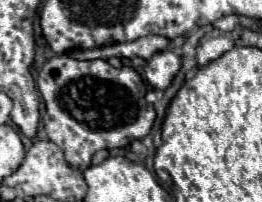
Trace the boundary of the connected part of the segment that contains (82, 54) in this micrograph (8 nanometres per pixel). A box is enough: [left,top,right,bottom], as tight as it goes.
[71,36,167,60]

